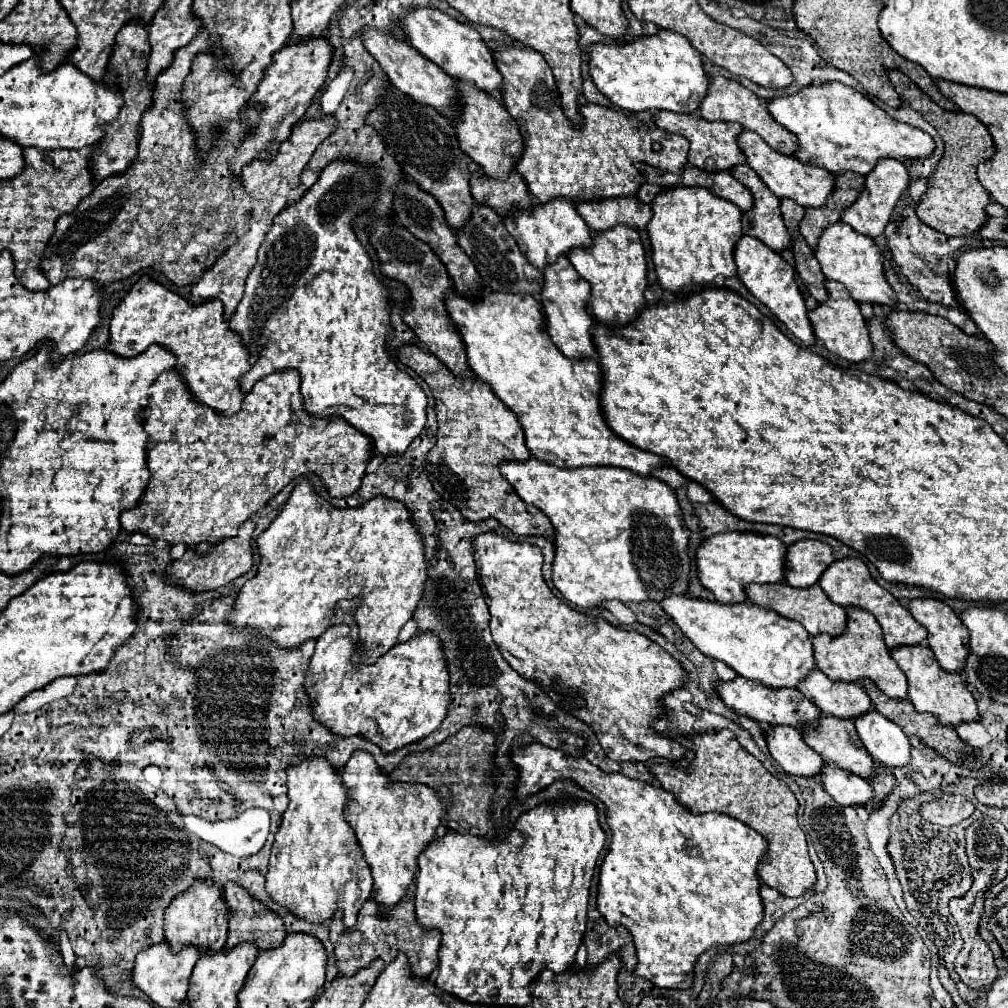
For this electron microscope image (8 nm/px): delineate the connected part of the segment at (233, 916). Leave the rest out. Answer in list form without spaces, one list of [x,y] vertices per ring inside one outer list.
[[[226,884],[224,888],[224,900],[228,906],[228,914],[230,914],[230,928],[228,928],[228,940],[226,940],[226,950],[242,944],[242,942],[254,942],[258,946],[258,950],[270,950],[270,948],[278,948],[284,938],[286,938],[286,930],[284,930],[284,922],[280,920],[280,916],[276,916],[274,912],[270,912],[264,904],[252,900],[248,896],[248,892],[244,888],[240,888],[238,884]]]

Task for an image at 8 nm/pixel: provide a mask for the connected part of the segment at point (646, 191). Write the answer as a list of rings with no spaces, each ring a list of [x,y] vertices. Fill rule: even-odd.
[[[642,182],[642,184],[640,184],[640,188],[638,188],[638,192],[636,192],[636,196],[638,196],[642,202],[650,204],[650,202],[654,200],[654,196],[656,196],[660,190],[662,190],[662,186],[658,186],[658,184]]]

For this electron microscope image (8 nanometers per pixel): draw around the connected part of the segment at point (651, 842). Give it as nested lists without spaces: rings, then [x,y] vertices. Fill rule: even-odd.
[[[538,742],[524,748],[512,748],[510,760],[518,768],[518,802],[548,788],[554,780],[572,780],[606,806],[606,822],[612,830],[612,842],[600,866],[602,882],[598,884],[598,912],[610,926],[624,926],[632,934],[638,958],[634,968],[636,976],[658,988],[688,990],[692,988],[694,962],[704,950],[716,944],[728,946],[752,938],[756,924],[760,924],[764,916],[756,868],[768,846],[754,828],[726,814],[692,814],[674,794],[662,788],[622,774],[606,774],[584,758],[570,758],[562,750]]]

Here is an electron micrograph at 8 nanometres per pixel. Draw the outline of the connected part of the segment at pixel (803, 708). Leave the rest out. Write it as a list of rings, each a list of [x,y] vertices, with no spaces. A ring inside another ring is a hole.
[[[736,676],[734,680],[716,680],[714,690],[722,698],[722,702],[732,708],[738,714],[744,714],[752,720],[756,720],[760,726],[780,726],[788,724],[794,728],[800,728],[802,724],[816,724],[820,718],[820,710],[798,690],[794,688],[780,688],[780,692],[772,692],[772,688],[764,688],[762,684],[756,684],[756,680],[744,680],[742,676]]]

